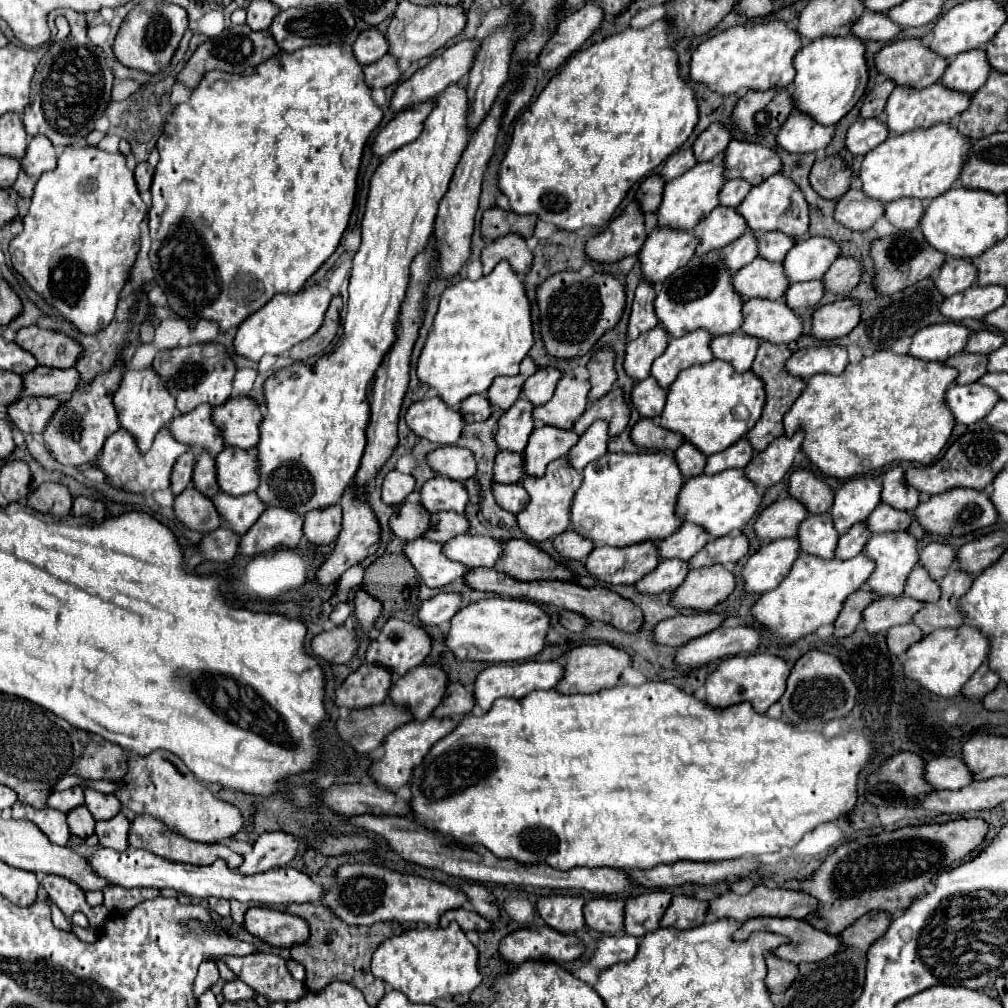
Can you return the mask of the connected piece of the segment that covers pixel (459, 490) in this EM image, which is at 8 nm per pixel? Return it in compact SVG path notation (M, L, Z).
M435 475L429 479L421 489L421 505L429 513L441 513L441 511L455 511L463 513L467 505L467 489L461 481L449 481L449 477Z

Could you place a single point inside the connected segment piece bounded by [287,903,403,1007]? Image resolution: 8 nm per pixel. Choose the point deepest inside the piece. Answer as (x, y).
(335, 951)

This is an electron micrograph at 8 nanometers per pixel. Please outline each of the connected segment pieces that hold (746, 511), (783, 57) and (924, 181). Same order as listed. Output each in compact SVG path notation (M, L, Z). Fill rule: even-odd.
M727 469L717 475L699 475L687 479L679 491L675 513L681 523L695 523L709 537L725 537L731 531L739 531L757 511L761 495L755 485L743 477L743 469Z
M783 21L767 25L737 25L703 41L691 57L691 81L703 83L719 95L737 95L739 91L769 91L791 85L795 77L793 57L801 49L801 37Z
M933 125L931 129L917 129L915 133L891 135L873 151L869 151L861 163L859 179L863 183L863 193L883 205L901 197L915 199L935 199L943 195L955 181L969 151L969 139L959 135L957 129L949 125Z

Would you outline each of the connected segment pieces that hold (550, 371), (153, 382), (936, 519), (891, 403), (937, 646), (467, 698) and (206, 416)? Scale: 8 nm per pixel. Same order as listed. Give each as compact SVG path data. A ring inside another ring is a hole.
M555 367L539 369L523 383L523 395L531 405L543 405L553 395L553 389L559 379L561 379L561 373Z
M129 369L121 381L121 387L113 397L113 403L117 407L121 427L133 435L133 439L137 441L139 453L149 451L155 435L165 427L165 423L169 423L175 417L175 411L177 411L175 399L167 395L167 391L163 389L163 383L159 381L159 375L155 375L155 371L151 369L143 369L143 371Z
M953 489L941 495L933 495L929 501L919 503L911 515L927 533L935 533L941 537L963 537L997 521L997 513L995 507L991 507L989 495L975 489Z
M893 351L867 355L855 365L849 363L841 375L821 373L807 379L799 399L785 413L785 435L793 437L793 433L803 429L803 453L821 475L833 479L847 481L895 461L931 465L947 445L955 425L947 409L943 409L943 393L955 377L955 369L945 367L943 363L925 363L909 355L895 355Z
M961 625L959 629L941 629L925 635L921 641L905 651L903 673L907 679L915 681L929 693L939 697L955 697L961 685L979 669L987 659L987 637L979 633L973 625Z
M449 683L443 701L433 711L433 717L445 719L445 717L453 717L453 715L467 715L467 713L471 713L473 705L475 705L475 699L473 699L471 689L463 687L461 683Z
M201 405L193 411L175 417L169 423L171 435L197 451L207 451L211 457L215 457L223 449L223 437L219 429L211 423L211 407Z

